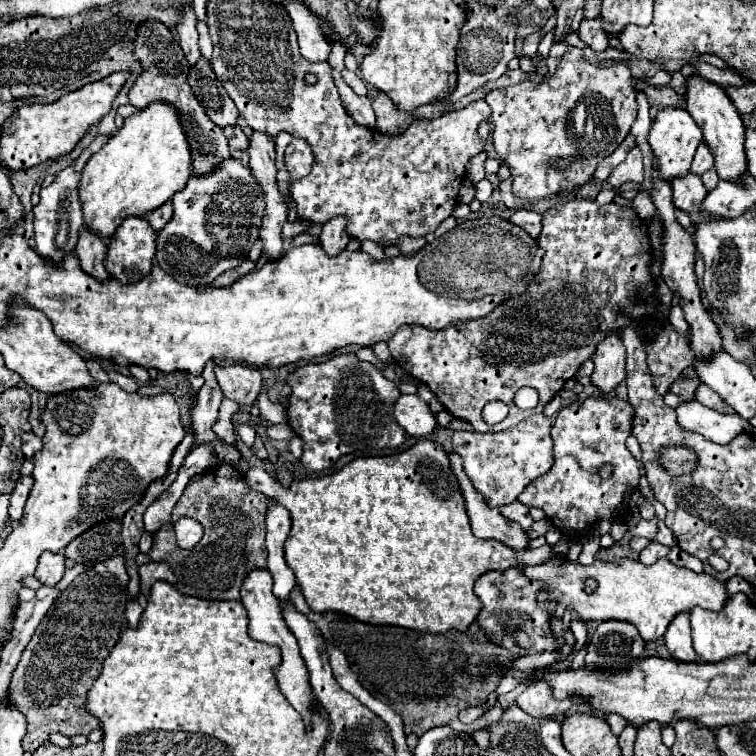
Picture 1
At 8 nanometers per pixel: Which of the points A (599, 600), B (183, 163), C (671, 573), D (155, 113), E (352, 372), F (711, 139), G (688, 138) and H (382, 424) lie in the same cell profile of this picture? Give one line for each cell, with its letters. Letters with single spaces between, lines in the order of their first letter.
A C
B D
E H
F
G

